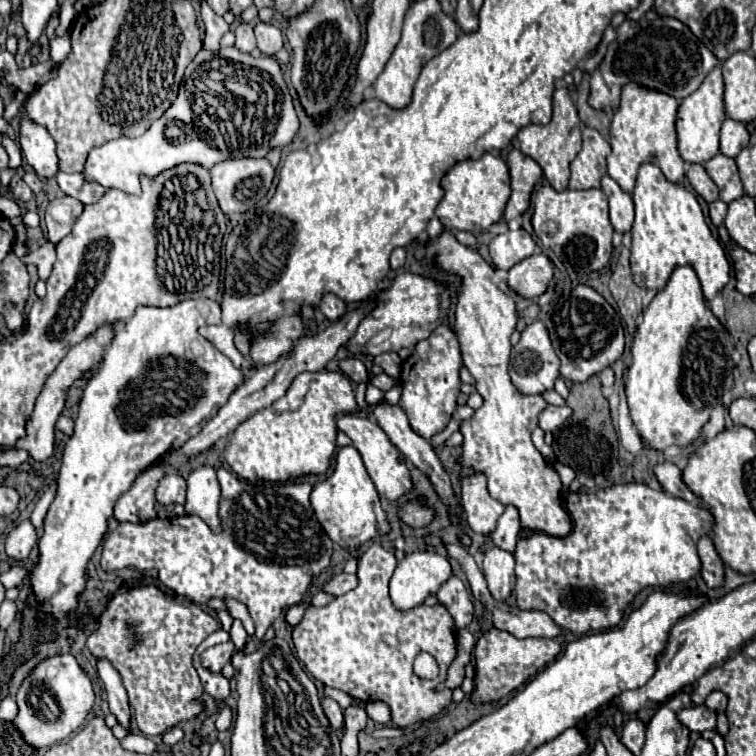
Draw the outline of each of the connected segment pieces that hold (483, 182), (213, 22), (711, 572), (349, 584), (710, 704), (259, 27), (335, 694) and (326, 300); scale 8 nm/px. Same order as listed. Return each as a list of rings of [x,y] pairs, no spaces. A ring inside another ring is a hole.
[[[485,152],[477,160],[469,158],[469,160],[455,162],[441,178],[441,188],[443,188],[443,198],[435,210],[441,224],[457,230],[467,230],[467,232],[473,232],[473,230],[483,232],[483,230],[489,230],[495,222],[499,222],[503,216],[505,204],[511,194],[509,170],[499,156]]]
[[[201,2],[201,20],[205,24],[205,48],[217,52],[221,36],[229,30],[229,24],[217,16],[207,2]]]
[[[703,536],[699,540],[699,556],[701,556],[701,576],[709,588],[719,588],[723,586],[723,576],[725,576],[725,566],[713,546],[713,540],[709,536]]]
[[[341,572],[341,574],[333,576],[333,580],[325,586],[325,592],[333,594],[333,596],[343,596],[343,594],[347,594],[349,590],[353,590],[357,584],[359,584],[359,582],[357,582],[357,576],[355,576],[355,574],[345,574],[345,572]]]
[[[711,692],[711,694],[707,696],[707,700],[705,700],[705,706],[707,706],[709,710],[713,710],[715,714],[725,712],[727,698],[725,698],[725,694],[723,694],[723,692]]]
[[[255,24],[255,36],[257,36],[257,48],[265,56],[275,56],[283,48],[283,34],[273,24]]]
[[[325,688],[325,694],[327,694],[327,696],[331,696],[331,698],[335,698],[335,700],[339,702],[339,706],[341,706],[341,708],[349,708],[349,706],[351,706],[351,702],[353,702],[353,698],[351,698],[347,692],[341,692],[341,690]]]
[[[325,294],[321,300],[321,312],[327,320],[335,322],[345,314],[345,302],[341,302],[335,294]]]

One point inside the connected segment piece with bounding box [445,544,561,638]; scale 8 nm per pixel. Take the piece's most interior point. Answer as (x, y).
(522, 624)

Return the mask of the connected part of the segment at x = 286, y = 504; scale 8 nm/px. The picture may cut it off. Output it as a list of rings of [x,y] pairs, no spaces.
[[[217,470],[217,478],[219,478],[219,484],[221,484],[221,506],[219,506],[219,518],[221,518],[221,526],[223,530],[219,534],[213,534],[211,528],[197,516],[181,516],[181,518],[167,518],[167,520],[161,520],[161,518],[155,518],[155,520],[149,520],[149,522],[143,522],[143,524],[131,524],[131,522],[123,522],[119,524],[105,540],[103,544],[103,558],[101,558],[101,566],[103,570],[111,572],[111,570],[121,570],[121,568],[137,568],[137,570],[151,570],[155,568],[159,572],[159,580],[171,588],[173,592],[181,594],[181,596],[187,596],[191,598],[193,602],[199,602],[199,604],[205,604],[209,598],[235,598],[235,600],[241,600],[247,604],[249,612],[251,612],[251,618],[255,622],[255,628],[257,628],[257,638],[259,634],[265,634],[265,628],[269,628],[273,624],[273,616],[279,614],[279,610],[283,608],[289,608],[293,604],[297,604],[297,598],[301,598],[301,594],[307,590],[307,584],[311,580],[311,576],[317,576],[321,574],[321,568],[329,566],[329,560],[331,560],[331,538],[325,534],[325,530],[321,528],[319,524],[319,530],[317,530],[317,518],[315,518],[315,512],[309,504],[309,494],[311,494],[311,484],[307,482],[277,482],[277,484],[271,484],[271,482],[257,482],[257,484],[251,484],[251,482],[245,482],[245,480],[239,480],[235,474],[227,472],[227,470]]]

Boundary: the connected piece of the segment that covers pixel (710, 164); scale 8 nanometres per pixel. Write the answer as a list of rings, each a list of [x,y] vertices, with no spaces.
[[[717,154],[711,160],[707,160],[703,166],[705,166],[707,174],[711,176],[711,180],[717,184],[719,198],[723,202],[729,204],[729,202],[743,196],[743,186],[741,186],[739,172],[737,172],[737,166],[735,166],[733,158]]]

